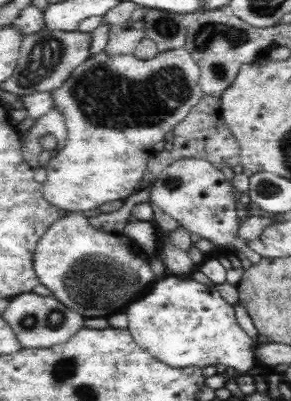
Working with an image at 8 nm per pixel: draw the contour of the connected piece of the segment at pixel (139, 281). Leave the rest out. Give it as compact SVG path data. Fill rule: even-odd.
M73 213L72 216L55 222L37 242L33 256L33 266L41 284L51 291L57 301L85 318L107 318L109 314L120 312L144 296L157 281L149 263L150 258L146 252L131 238L123 233L94 230L87 225L86 218L81 213Z

